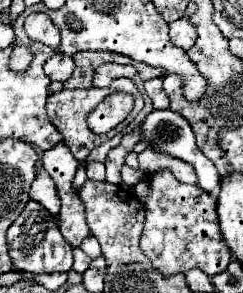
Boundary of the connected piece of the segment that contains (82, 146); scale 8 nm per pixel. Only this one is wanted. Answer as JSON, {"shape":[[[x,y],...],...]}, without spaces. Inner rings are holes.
{"shape":[[[118,78],[118,80],[114,80],[108,88],[90,88],[90,90],[66,90],[66,88],[64,88],[62,92],[54,92],[54,94],[48,98],[48,106],[46,106],[46,108],[48,108],[48,118],[50,118],[50,122],[52,122],[52,124],[56,126],[56,130],[62,134],[62,142],[70,148],[70,152],[74,154],[74,158],[76,158],[78,162],[82,162],[82,160],[90,154],[92,148],[104,144],[104,142],[110,140],[112,136],[116,136],[118,132],[122,132],[122,130],[133,121],[134,116],[142,110],[142,106],[144,106],[144,100],[142,100],[142,96],[140,96],[136,84],[134,84],[132,80],[128,80],[128,78]],[[112,92],[126,92],[126,94],[130,94],[130,96],[134,98],[134,108],[132,108],[132,112],[130,112],[126,120],[114,128],[114,130],[105,134],[94,134],[94,132],[88,128],[86,118],[88,118],[88,114],[90,114],[106,96],[110,96]]]}

